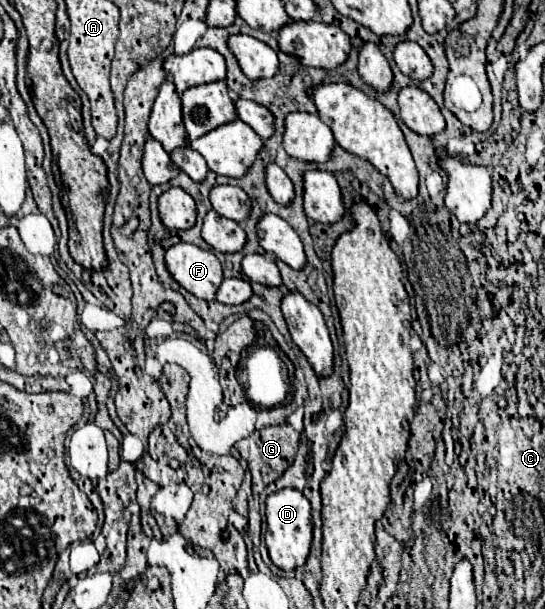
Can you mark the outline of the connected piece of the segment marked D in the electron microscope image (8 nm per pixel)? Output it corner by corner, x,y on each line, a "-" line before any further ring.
280,489
266,499
266,525
268,525
266,547
272,563
282,571
292,571
306,563
312,545
310,511
312,511
310,501
296,489

